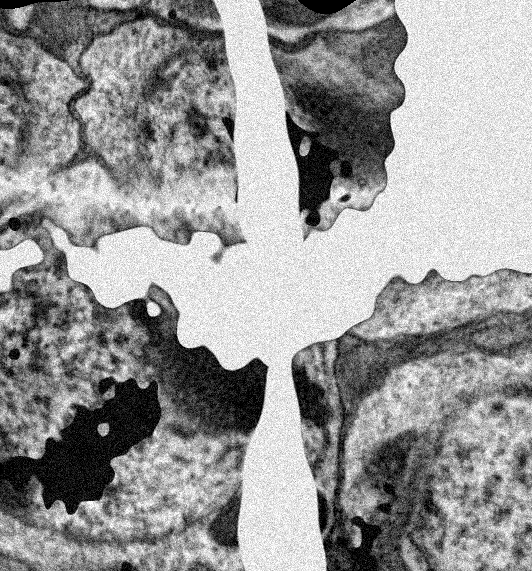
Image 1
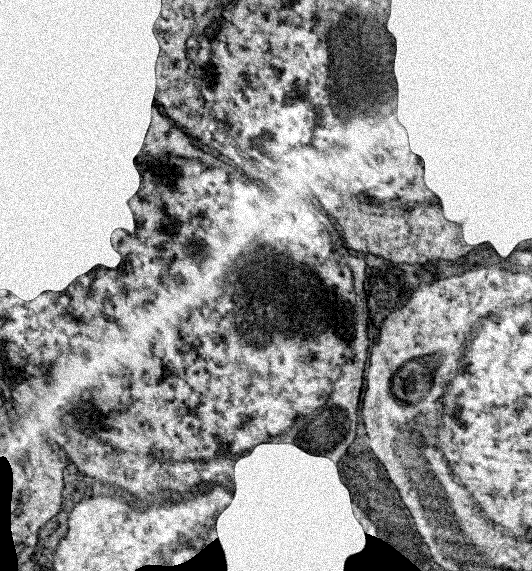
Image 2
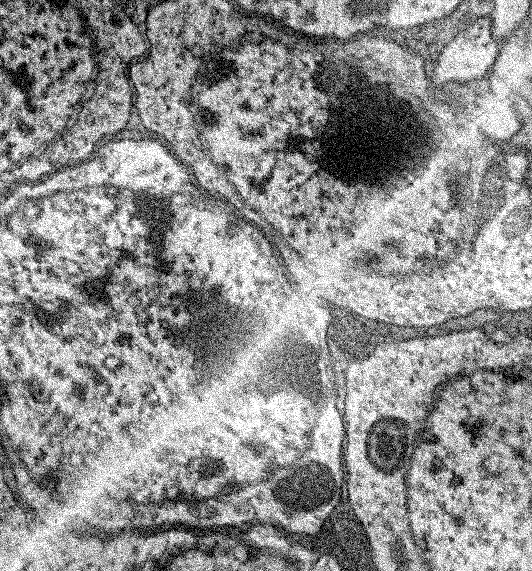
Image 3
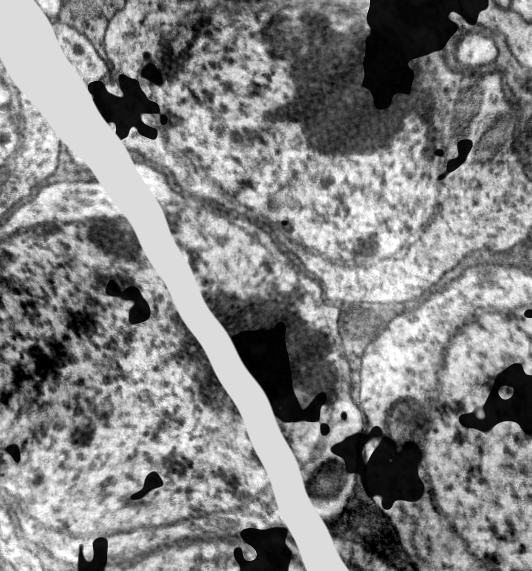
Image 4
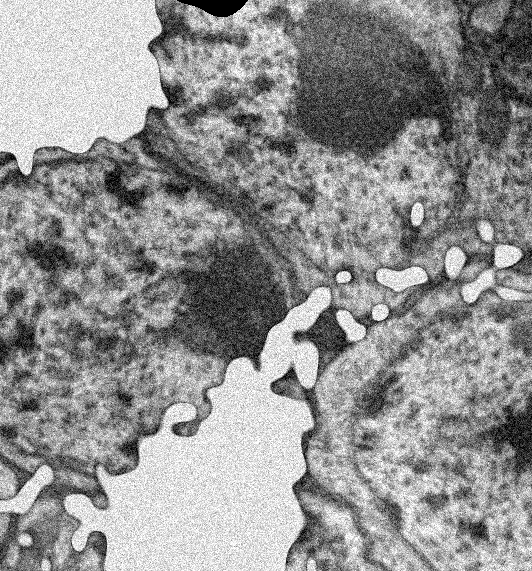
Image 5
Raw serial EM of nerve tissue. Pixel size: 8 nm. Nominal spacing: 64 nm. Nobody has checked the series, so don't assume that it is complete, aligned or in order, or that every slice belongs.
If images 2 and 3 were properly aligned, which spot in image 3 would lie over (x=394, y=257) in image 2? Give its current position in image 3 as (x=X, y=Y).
(x=362, y=310)

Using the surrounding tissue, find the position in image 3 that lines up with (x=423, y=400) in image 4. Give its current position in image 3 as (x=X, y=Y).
(x=402, y=428)

